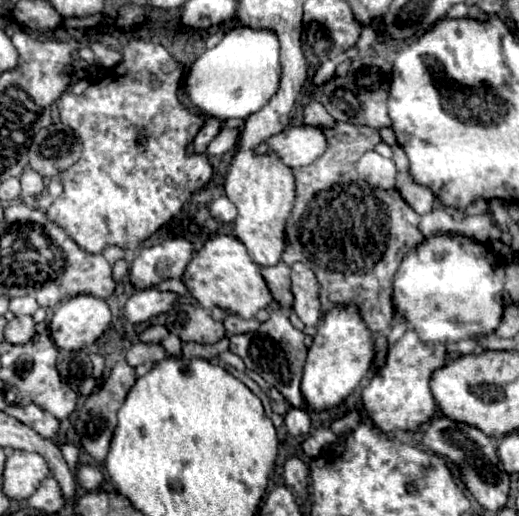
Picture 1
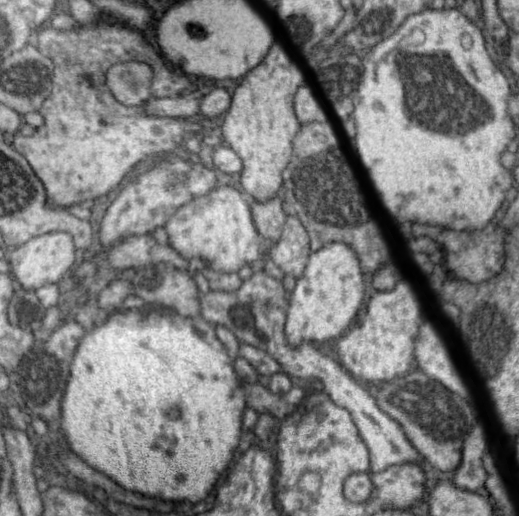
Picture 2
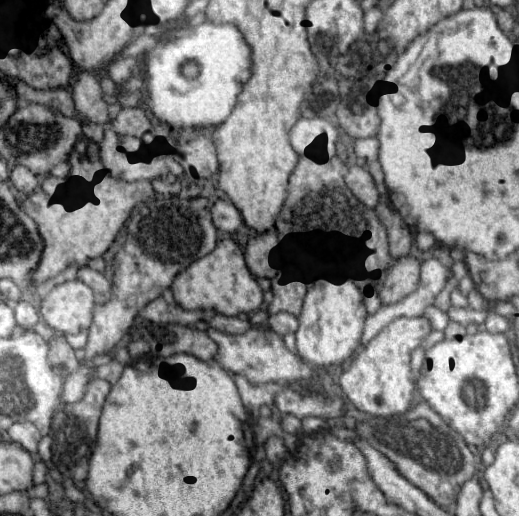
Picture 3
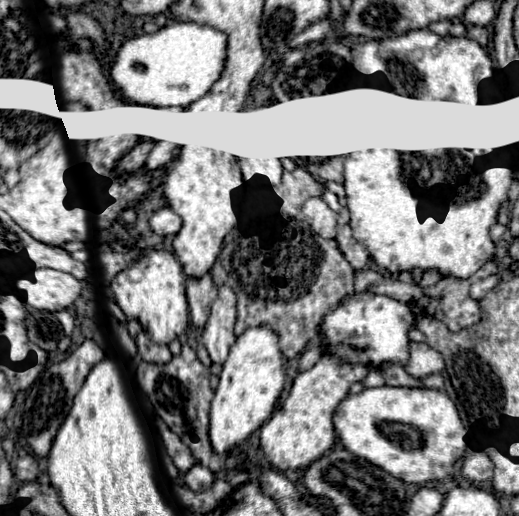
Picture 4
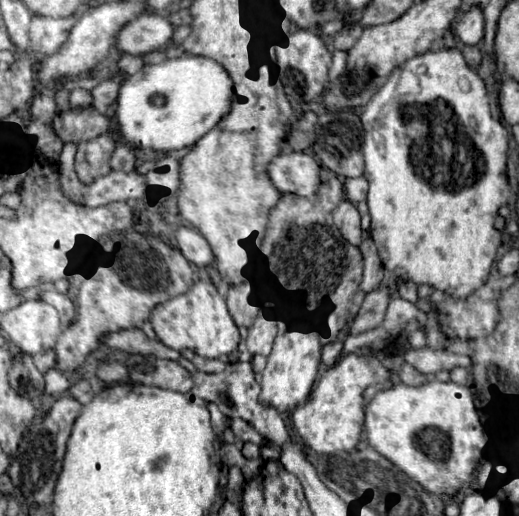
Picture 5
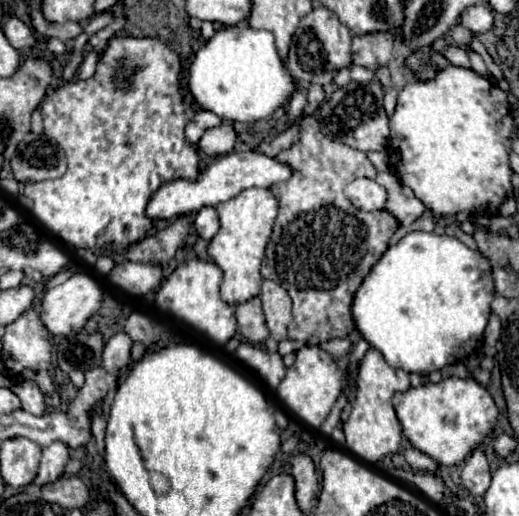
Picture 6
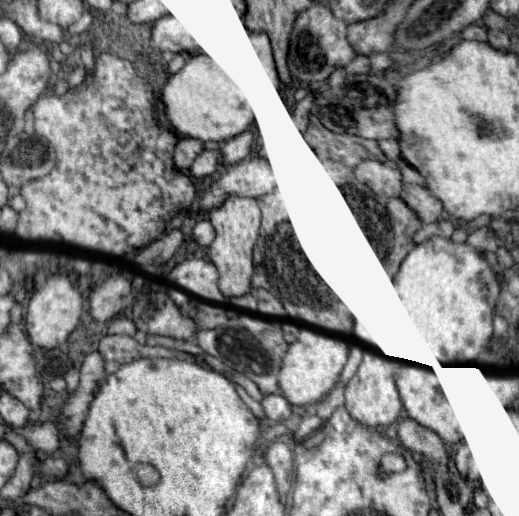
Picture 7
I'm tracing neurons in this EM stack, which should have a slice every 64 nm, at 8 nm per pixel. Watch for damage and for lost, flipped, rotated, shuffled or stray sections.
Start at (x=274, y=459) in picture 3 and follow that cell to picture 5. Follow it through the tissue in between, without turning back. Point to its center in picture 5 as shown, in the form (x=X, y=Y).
(x=236, y=480)

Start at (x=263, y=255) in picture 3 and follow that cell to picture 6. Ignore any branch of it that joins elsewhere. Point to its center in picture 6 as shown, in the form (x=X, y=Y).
(x=251, y=321)

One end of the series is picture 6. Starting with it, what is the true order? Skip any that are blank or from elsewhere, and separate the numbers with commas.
6, 7, 1, 4, 2, 5, 3

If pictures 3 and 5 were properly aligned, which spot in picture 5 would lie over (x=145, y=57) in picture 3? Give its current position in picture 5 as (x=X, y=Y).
(x=111, y=86)

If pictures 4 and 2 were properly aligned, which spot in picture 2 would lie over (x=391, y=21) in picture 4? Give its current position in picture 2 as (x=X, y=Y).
(x=393, y=19)

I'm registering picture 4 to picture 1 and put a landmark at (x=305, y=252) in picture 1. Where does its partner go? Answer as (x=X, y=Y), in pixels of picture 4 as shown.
(x=234, y=276)

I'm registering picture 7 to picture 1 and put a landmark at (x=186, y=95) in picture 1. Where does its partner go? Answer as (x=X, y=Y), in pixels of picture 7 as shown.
(x=154, y=116)

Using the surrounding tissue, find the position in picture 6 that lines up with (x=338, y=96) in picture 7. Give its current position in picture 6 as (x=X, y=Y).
(x=342, y=101)

